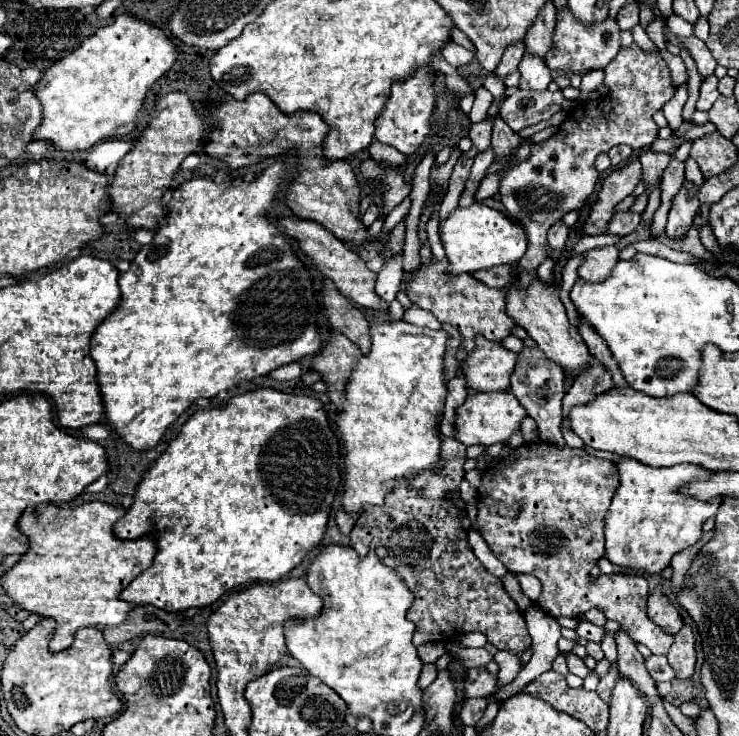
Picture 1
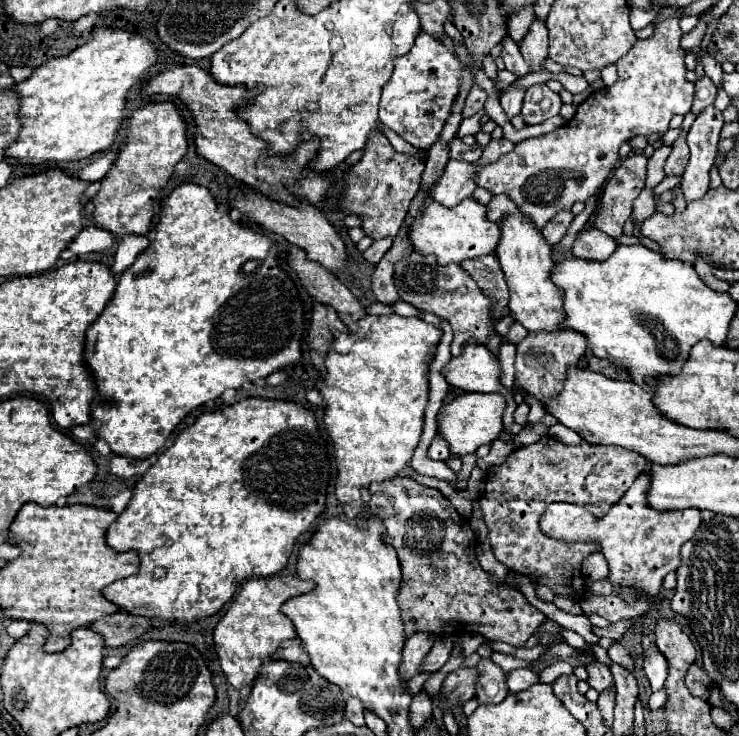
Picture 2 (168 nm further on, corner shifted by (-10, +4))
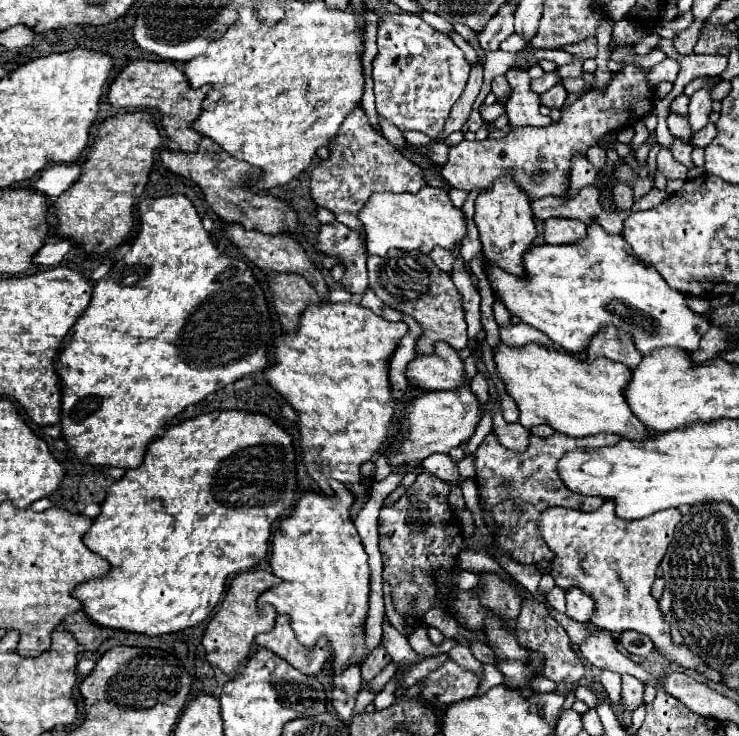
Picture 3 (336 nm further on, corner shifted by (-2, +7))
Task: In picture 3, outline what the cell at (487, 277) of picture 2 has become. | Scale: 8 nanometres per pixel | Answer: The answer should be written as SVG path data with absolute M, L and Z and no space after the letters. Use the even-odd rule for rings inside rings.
M432 248L432 252L428 254L432 258L432 262L444 270L444 272L452 272L452 262L454 262L454 256L450 254L450 250L446 248Z

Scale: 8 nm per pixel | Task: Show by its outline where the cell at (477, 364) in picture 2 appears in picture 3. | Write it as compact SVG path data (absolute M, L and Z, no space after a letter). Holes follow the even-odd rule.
M436 342L434 354L416 356L408 362L406 378L418 390L452 390L466 384L458 352L444 342Z

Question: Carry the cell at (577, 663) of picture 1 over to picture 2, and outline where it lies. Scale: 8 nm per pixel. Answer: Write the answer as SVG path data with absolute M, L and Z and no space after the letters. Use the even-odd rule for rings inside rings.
M600 661L588 663L588 665L586 665L586 671L588 671L588 683L590 683L590 687L594 687L596 691L602 693L604 689L608 689L608 687L614 685L612 675L610 675L610 671L608 671L608 667L606 667L604 663L600 663Z

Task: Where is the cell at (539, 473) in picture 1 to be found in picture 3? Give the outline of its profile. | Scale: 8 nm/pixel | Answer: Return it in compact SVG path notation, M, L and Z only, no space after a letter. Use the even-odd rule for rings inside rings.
M490 432L484 442L478 446L478 450L474 452L474 466L476 466L476 478L478 478L478 486L480 486L480 492L482 492L482 498L480 498L480 504L494 516L496 520L496 544L510 554L512 560L520 562L520 564L536 564L540 560L552 560L552 552L550 548L544 544L542 536L540 536L540 530L538 530L538 518L540 518L540 512L546 510L546 502L552 500L552 506L556 506L556 496L564 496L564 500L568 500L568 496L576 496L574 492L570 492L566 486L562 486L560 478L558 478L558 470L556 470L556 464L558 460L562 458L564 452L568 450L586 450L588 446L590 448L600 448L600 446L612 446L616 442L620 442L622 436L616 436L616 434L610 434L610 432L600 432L598 436L584 436L584 438L570 438L570 436L564 436L560 432L554 432L552 436L548 438L538 438L538 436L530 436L530 446L526 452L518 454L518 452L512 452L508 448L504 448L498 438L494 436L494 432Z

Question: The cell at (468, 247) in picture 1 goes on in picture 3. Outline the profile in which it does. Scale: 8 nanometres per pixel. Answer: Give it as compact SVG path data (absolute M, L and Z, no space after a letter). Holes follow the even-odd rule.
M420 190L416 194L372 194L364 208L358 212L358 218L364 226L366 250L368 254L386 256L390 248L400 250L420 250L428 254L434 246L452 248L466 234L464 214L454 208L444 190Z

